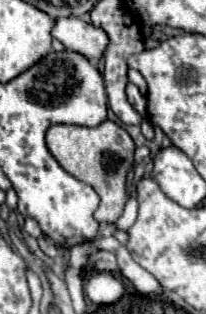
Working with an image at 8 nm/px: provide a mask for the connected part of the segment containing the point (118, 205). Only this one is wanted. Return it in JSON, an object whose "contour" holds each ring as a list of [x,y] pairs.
{"contour":[[[103,121],[97,127],[79,127],[79,125],[51,125],[47,129],[47,147],[57,163],[75,179],[89,183],[101,197],[99,209],[95,211],[97,221],[115,223],[123,213],[127,203],[125,197],[125,177],[133,163],[135,143],[129,133],[113,121]]]}

